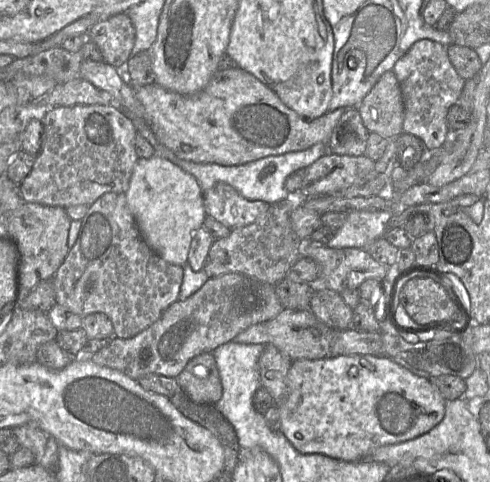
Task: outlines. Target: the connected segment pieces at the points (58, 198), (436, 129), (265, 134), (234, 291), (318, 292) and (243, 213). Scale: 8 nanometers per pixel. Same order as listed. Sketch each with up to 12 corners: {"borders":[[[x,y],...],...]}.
{"borders":[[[120,108],[42,119],[19,184],[25,202],[68,208],[125,193],[139,157]],[[419,40],[392,71],[404,133],[428,151],[450,137],[465,80],[447,47]],[[239,67],[182,95],[134,89],[181,159],[222,166],[327,144],[305,119]],[[209,278],[132,338],[89,356],[137,380],[284,310],[273,285]],[[312,286],[309,311],[335,330],[351,328],[340,294]],[[226,183],[204,191],[207,217],[231,229],[270,207]]]}

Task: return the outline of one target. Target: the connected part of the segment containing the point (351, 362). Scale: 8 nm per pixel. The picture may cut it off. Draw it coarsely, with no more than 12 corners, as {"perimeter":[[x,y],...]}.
{"perimeter":[[387,356],[295,360],[281,433],[346,462],[427,433],[446,400]]}

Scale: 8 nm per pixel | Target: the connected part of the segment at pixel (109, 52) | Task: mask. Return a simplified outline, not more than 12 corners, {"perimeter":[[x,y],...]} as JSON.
{"perimeter":[[127,13],[97,22],[85,34],[104,62],[126,69],[135,44]]}

